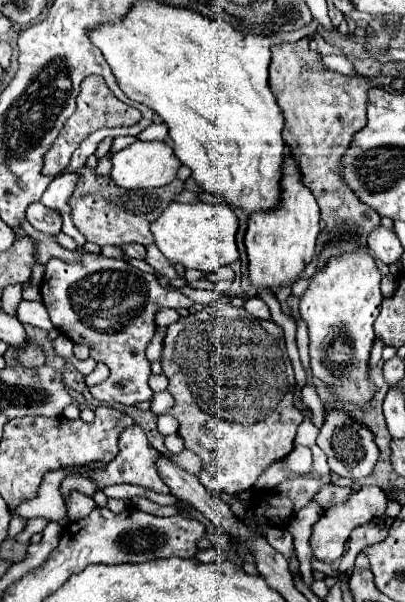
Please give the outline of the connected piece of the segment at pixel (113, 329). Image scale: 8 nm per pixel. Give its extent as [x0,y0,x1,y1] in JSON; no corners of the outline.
[41,255,195,405]

